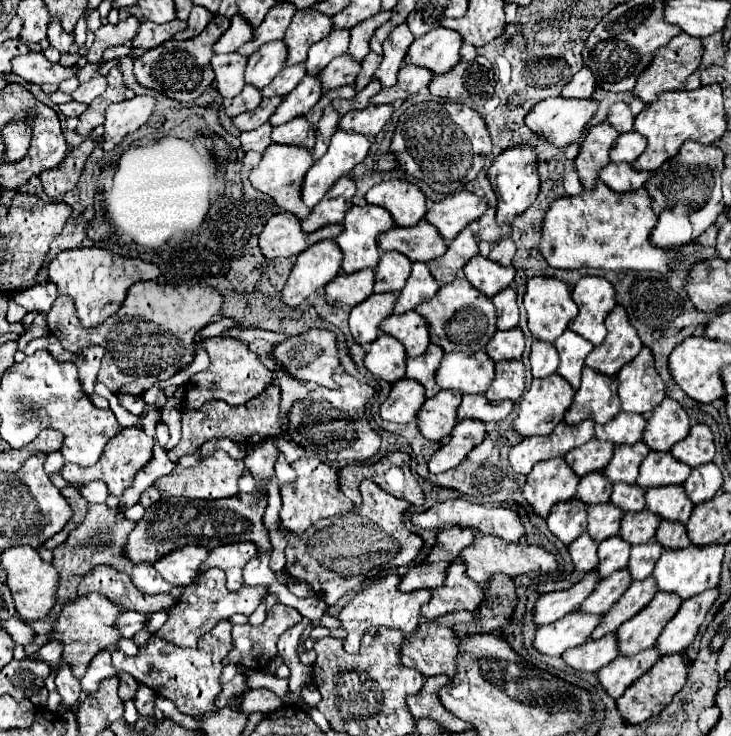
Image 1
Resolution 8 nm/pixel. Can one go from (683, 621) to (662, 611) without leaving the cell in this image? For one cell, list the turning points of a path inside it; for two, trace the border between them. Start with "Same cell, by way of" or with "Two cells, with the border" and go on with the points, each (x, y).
Two cells, with the border (654, 647), (658, 636), (666, 627), (666, 624), (672, 621), (683, 601)

